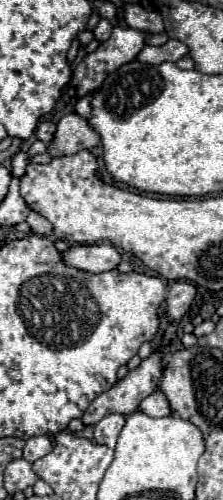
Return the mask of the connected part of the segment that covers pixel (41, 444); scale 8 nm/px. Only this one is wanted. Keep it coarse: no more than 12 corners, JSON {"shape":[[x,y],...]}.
{"shape":[[47,435],[25,442],[23,458],[33,463],[53,449]]}

